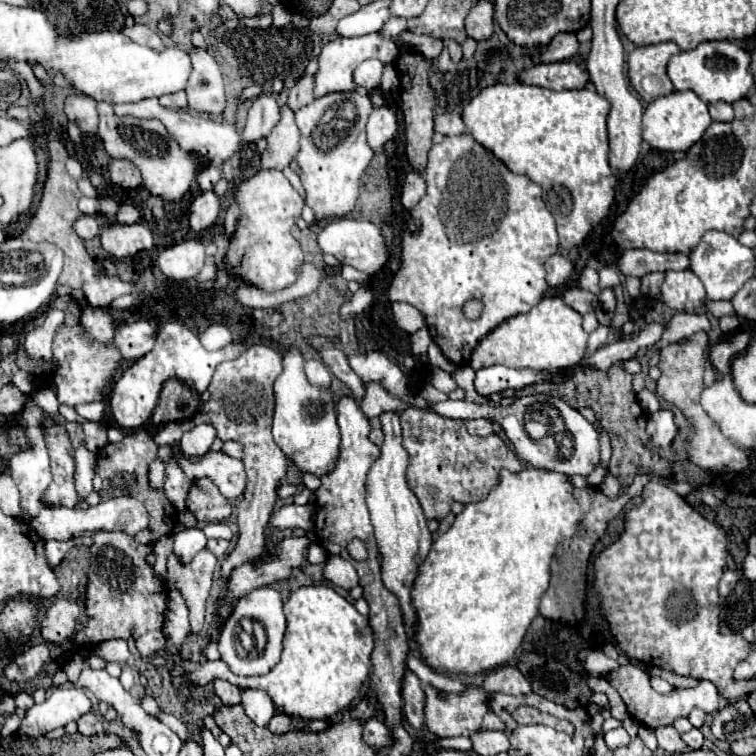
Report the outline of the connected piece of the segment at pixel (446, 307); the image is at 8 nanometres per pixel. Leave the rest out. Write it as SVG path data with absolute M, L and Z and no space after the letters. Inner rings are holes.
M467 133L445 137L443 143L431 147L429 165L425 169L425 185L425 195L411 211L411 215L421 221L421 229L417 235L403 231L401 267L393 277L389 299L417 307L425 317L433 341L441 345L447 359L463 367L479 339L493 331L501 321L527 313L541 301L547 291L545 267L541 261L545 261L549 253L557 253L559 239L553 215L543 203L541 187L529 177L509 171L503 161ZM471 297L479 297L485 303L483 315L477 321L465 319L461 311L463 303Z

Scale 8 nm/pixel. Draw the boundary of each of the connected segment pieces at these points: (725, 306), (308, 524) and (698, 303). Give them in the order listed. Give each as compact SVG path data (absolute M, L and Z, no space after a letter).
M707 301L707 309L709 309L715 317L723 317L723 315L731 315L731 313L733 313L731 301Z
M311 503L307 505L283 505L281 509L277 509L271 519L269 519L269 527L271 529L311 529L313 527L313 517L315 517L315 507Z
M667 271L661 285L661 301L675 309L697 313L705 305L705 287L693 271Z

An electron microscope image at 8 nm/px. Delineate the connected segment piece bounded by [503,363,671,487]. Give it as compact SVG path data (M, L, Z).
M621 363L613 365L609 371L577 371L565 385L531 385L529 389L507 389L505 397L523 397L533 393L547 393L553 397L563 399L567 405L575 409L591 407L599 419L599 423L605 427L609 439L611 439L611 461L609 461L609 473L613 473L621 487L627 487L627 475L639 475L643 471L667 477L671 475L669 461L653 455L647 445L647 433L645 433L645 411L639 407L637 397L631 389L631 373L623 371Z

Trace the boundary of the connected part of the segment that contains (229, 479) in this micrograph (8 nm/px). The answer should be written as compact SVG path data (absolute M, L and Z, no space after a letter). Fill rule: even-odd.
M207 451L199 457L197 463L189 463L185 457L181 457L181 467L189 479L211 479L227 499L237 499L245 491L247 477L243 465L239 463L241 460L233 459L223 451ZM231 463L237 463L241 469L231 471Z

